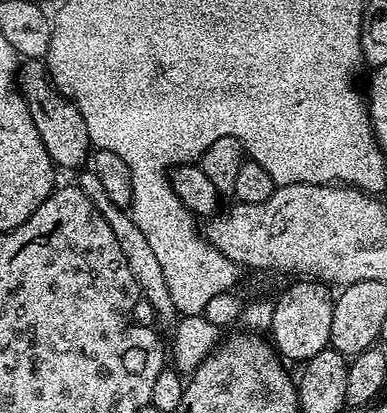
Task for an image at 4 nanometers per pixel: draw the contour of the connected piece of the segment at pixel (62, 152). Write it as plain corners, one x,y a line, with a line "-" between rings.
26,60
21,65
16,76
20,91
26,100
28,114
32,114
32,122
36,122
36,130
40,133
40,142
44,142
44,150
52,158
52,162
59,169
81,169
82,163
87,163
92,152
92,145
88,138
88,126
84,126
84,118
80,118
80,110
56,86
50,77
50,71
46,69
42,60

